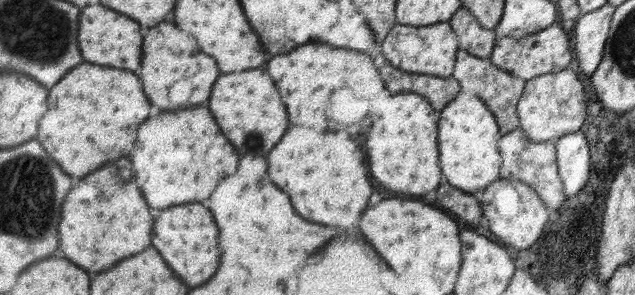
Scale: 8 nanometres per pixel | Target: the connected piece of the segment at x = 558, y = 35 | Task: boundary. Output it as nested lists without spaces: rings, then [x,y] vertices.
[[[552,24],[537,33],[520,36],[520,38],[510,36],[495,38],[489,58],[496,68],[507,71],[517,78],[527,80],[536,77],[536,75],[568,69],[572,54],[568,50],[565,27]]]

